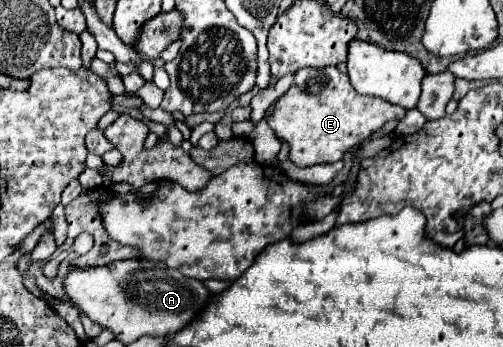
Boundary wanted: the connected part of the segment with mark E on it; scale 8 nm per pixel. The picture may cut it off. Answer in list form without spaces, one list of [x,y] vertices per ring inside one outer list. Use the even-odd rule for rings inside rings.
[[[326,66],[320,70],[298,70],[294,84],[282,98],[278,98],[266,122],[274,130],[274,134],[288,144],[288,158],[296,166],[306,168],[342,160],[348,148],[366,140],[388,120],[402,116],[406,116],[406,110],[402,106],[358,94],[346,74],[340,74],[334,66]]]

